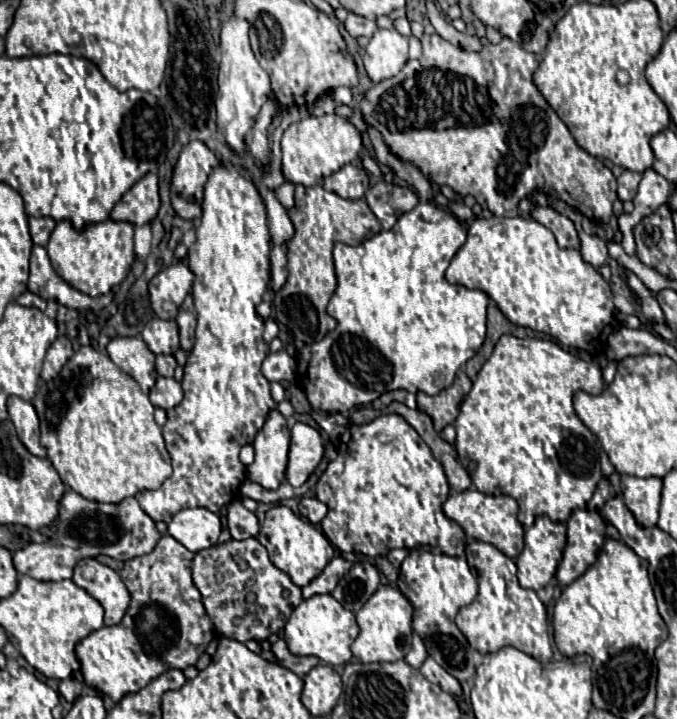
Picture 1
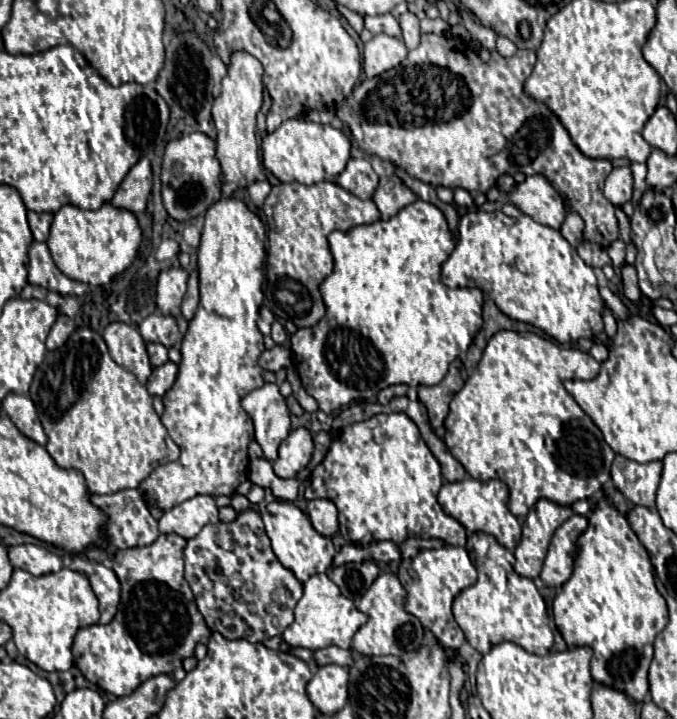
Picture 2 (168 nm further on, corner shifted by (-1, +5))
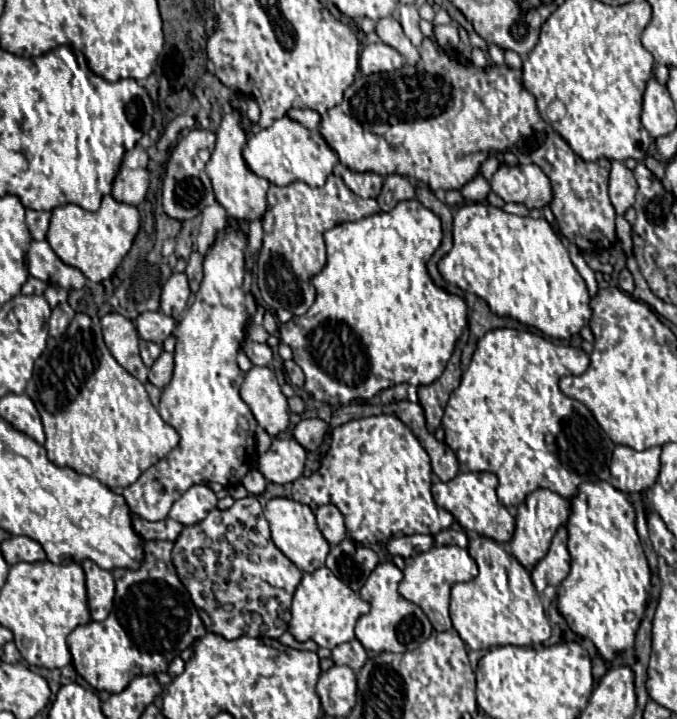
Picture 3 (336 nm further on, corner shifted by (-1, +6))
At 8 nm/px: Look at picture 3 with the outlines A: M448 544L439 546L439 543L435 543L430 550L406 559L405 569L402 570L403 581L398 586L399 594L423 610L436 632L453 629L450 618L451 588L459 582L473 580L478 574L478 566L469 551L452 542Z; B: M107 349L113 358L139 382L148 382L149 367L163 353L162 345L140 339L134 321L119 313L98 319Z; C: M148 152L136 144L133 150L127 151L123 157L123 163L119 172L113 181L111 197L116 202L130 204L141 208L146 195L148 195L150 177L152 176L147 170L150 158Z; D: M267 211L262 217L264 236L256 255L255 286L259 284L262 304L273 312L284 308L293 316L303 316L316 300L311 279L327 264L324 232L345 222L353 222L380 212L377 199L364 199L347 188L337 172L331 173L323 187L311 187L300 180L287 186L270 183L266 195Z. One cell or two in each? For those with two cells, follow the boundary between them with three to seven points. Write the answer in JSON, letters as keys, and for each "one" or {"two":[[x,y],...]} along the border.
{"A":"one","B":{"two":[[140,339],[139,355],[148,367]]},"C":"one","D":"one"}

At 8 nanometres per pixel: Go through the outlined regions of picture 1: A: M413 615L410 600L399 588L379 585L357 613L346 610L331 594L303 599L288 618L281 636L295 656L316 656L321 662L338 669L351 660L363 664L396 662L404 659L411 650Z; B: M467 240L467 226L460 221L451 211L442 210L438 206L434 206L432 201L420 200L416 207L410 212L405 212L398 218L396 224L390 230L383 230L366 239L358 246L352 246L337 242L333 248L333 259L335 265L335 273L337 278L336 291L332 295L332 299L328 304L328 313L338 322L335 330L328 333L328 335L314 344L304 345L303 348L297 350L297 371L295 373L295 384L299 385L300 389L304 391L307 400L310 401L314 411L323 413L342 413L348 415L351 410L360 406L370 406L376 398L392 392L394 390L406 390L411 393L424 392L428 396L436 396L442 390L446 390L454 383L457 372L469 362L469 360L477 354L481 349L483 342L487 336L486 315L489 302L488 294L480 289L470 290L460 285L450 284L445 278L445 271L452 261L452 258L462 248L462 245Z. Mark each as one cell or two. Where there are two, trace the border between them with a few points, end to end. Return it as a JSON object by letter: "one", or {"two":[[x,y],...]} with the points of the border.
{"A":{"two":[[355,613],[354,617],[359,631],[350,645],[350,651],[354,659]]},"B":"one"}

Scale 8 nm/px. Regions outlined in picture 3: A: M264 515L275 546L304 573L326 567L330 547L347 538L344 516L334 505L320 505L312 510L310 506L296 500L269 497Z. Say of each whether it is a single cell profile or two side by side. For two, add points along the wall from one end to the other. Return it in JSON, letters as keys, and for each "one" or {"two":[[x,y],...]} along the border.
{"A":{"two":[[313,510],[315,523],[320,533],[331,545]]}}

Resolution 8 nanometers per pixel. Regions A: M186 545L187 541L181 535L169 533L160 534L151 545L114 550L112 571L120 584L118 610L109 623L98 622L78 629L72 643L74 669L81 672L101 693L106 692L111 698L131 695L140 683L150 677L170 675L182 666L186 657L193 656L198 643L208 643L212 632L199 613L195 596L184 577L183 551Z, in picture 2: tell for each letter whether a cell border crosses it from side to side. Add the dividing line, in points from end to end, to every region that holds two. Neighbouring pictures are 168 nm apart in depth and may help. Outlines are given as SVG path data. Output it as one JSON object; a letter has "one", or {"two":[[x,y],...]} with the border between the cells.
{"A":"one"}

